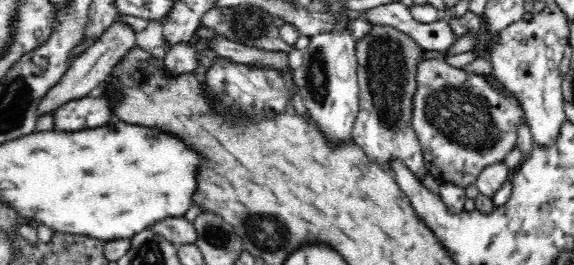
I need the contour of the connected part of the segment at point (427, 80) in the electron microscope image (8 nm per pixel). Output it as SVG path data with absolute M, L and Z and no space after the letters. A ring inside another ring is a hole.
M429 55L417 65L410 125L420 142L426 173L441 183L464 189L476 184L485 167L503 162L508 152L514 149L519 127L524 122L526 119L521 103L495 75L467 74L462 68L451 67L443 59L438 59L437 55Z

